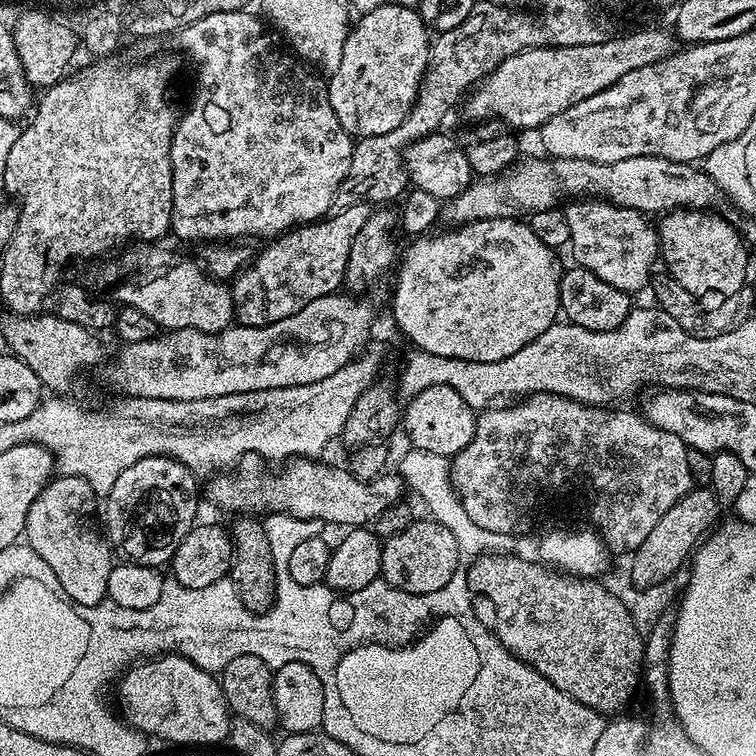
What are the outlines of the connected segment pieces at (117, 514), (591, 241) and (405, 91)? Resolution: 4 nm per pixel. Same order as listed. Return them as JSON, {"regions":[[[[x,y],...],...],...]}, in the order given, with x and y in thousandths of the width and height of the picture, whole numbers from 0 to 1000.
{"regions":[[[[194,603],[177,611],[177,616],[167,616],[167,622],[156,627],[146,653],[135,667],[135,698],[152,734],[176,746],[221,747],[233,730],[233,724],[238,721],[238,714],[254,700],[261,687],[258,683],[262,640],[259,646],[258,634],[261,635],[261,631],[247,614],[225,603]]],[[[762,262],[755,266],[753,275],[745,276],[746,287],[754,294],[754,315],[751,323],[757,328],[757,339],[763,351],[788,362],[796,373],[806,374],[813,382],[841,389],[852,380],[858,380],[864,369],[862,353],[870,349],[873,317],[868,313],[868,302],[856,284],[844,276],[824,275],[807,266],[792,262]]],[[[509,3],[495,13],[480,17],[476,28],[464,33],[458,56],[452,61],[452,82],[447,82],[447,93],[437,98],[439,107],[431,115],[437,140],[442,140],[442,151],[447,151],[447,161],[467,183],[516,177],[540,155],[540,147],[550,136],[550,126],[566,93],[569,45],[562,28],[549,9],[538,11],[534,5]]]]}

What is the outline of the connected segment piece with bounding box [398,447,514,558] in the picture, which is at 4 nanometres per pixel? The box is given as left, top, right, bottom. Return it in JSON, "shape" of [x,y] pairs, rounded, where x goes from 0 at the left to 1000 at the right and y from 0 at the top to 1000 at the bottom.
{"shape":[[[541,591],[538,597],[540,599],[529,608],[529,620],[526,620],[529,634],[544,649],[546,646],[561,660],[561,667],[566,671],[565,681],[570,687],[578,688],[581,693],[591,693],[593,700],[603,706],[610,737],[628,738],[636,733],[672,730],[676,726],[675,722],[680,717],[677,709],[638,701],[638,696],[628,693],[622,687],[622,680],[616,680],[606,653],[598,646],[598,620],[594,604],[569,601],[548,591]]]}

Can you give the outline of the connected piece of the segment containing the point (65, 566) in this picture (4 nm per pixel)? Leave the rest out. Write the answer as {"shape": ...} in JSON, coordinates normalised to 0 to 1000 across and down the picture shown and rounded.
{"shape":[[[79,627],[65,635],[62,643],[48,655],[37,676],[32,697],[38,726],[46,730],[56,743],[61,743],[61,749],[66,749],[71,765],[79,772],[81,784],[97,800],[111,807],[118,807],[116,804],[124,803],[132,792],[136,795],[142,790],[146,754],[151,749],[149,731],[146,729],[128,689],[127,693],[122,689],[122,676],[126,672],[128,676],[130,657],[123,651],[119,638],[114,638],[114,632]]]}

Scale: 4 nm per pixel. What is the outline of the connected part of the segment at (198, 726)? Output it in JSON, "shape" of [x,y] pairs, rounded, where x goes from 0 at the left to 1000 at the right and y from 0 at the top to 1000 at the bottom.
{"shape":[[[218,865],[216,868],[192,872],[189,876],[176,877],[165,889],[169,890],[159,899],[159,937],[164,940],[164,944],[161,944],[163,951],[168,954],[173,962],[179,963],[180,967],[189,968],[192,975],[196,976],[208,974],[212,979],[224,979],[228,984],[286,984],[290,979],[291,983],[300,980],[302,964],[304,962],[304,938],[296,922],[296,915],[291,910],[291,901],[282,890],[267,886],[261,878],[247,873],[245,868],[231,865]]]}

